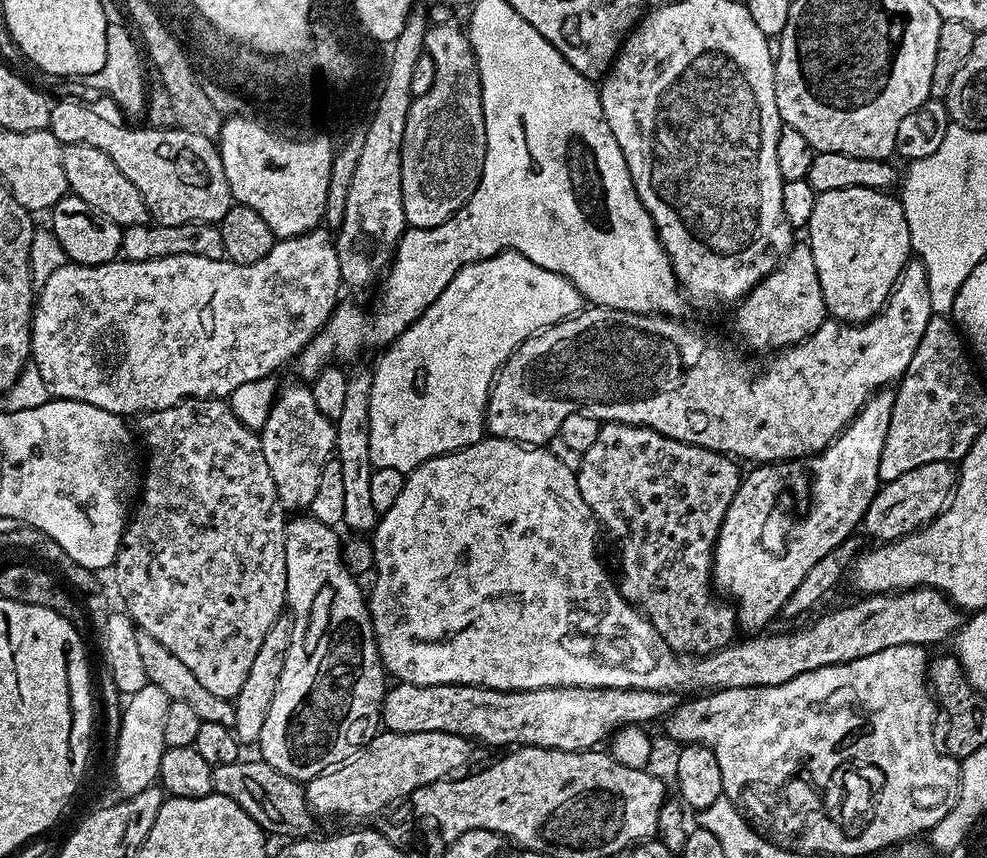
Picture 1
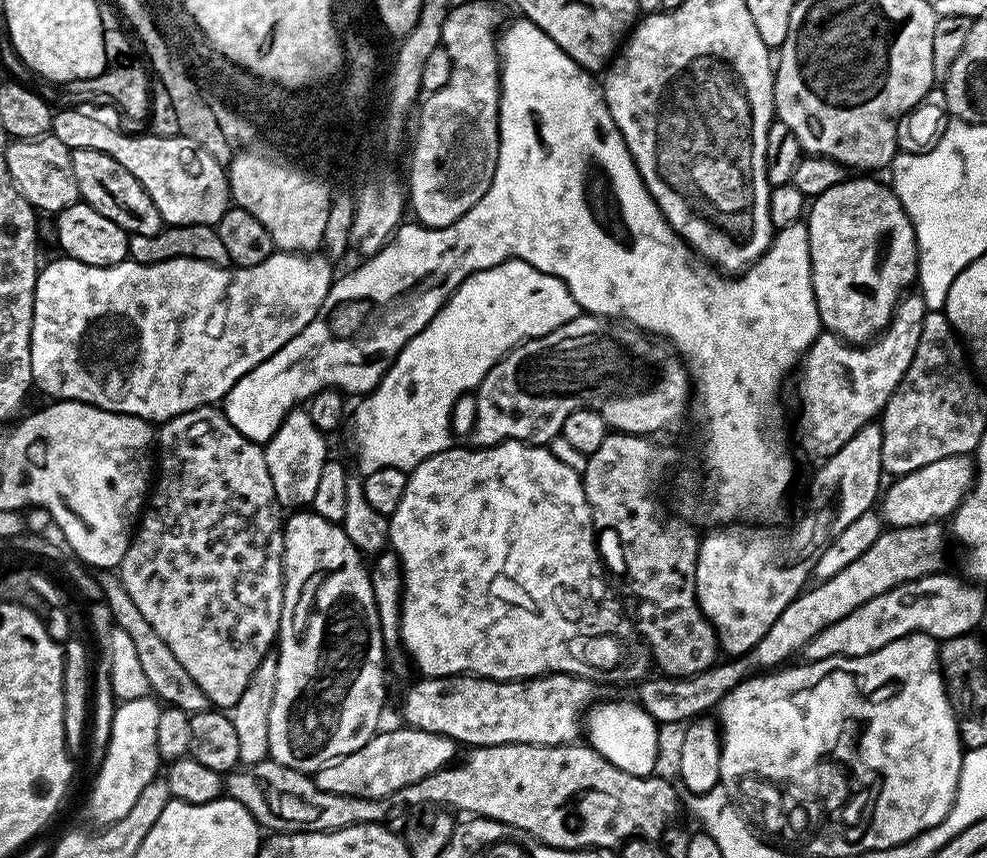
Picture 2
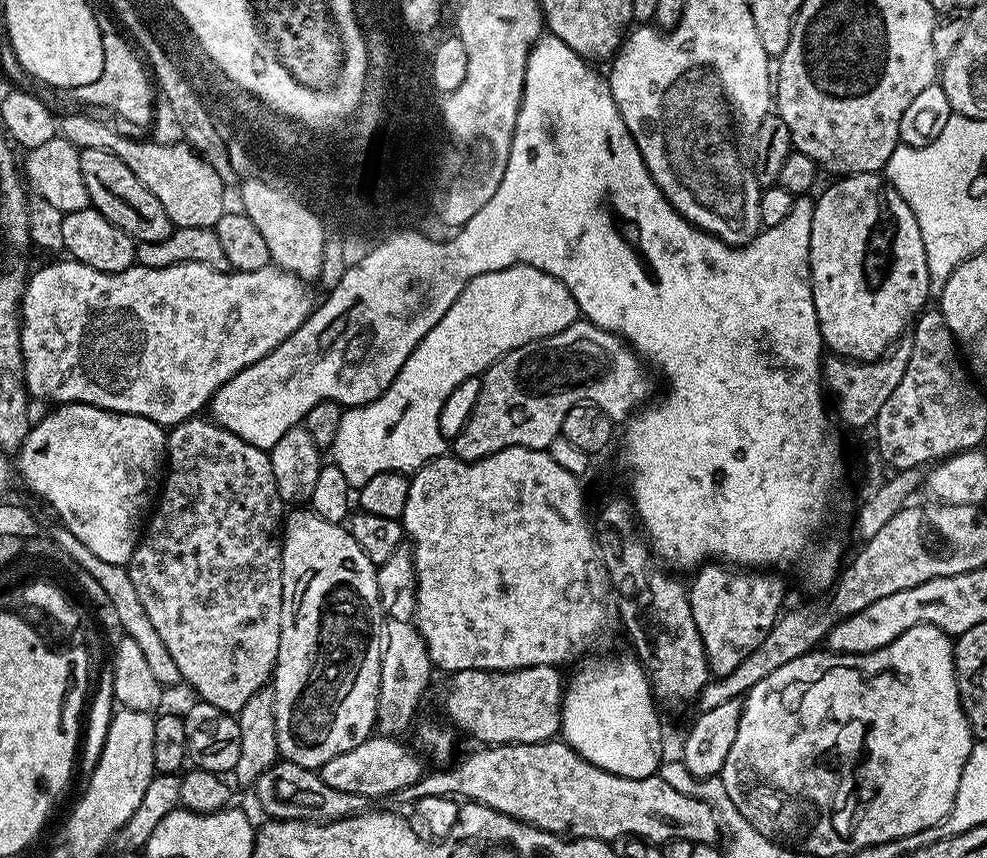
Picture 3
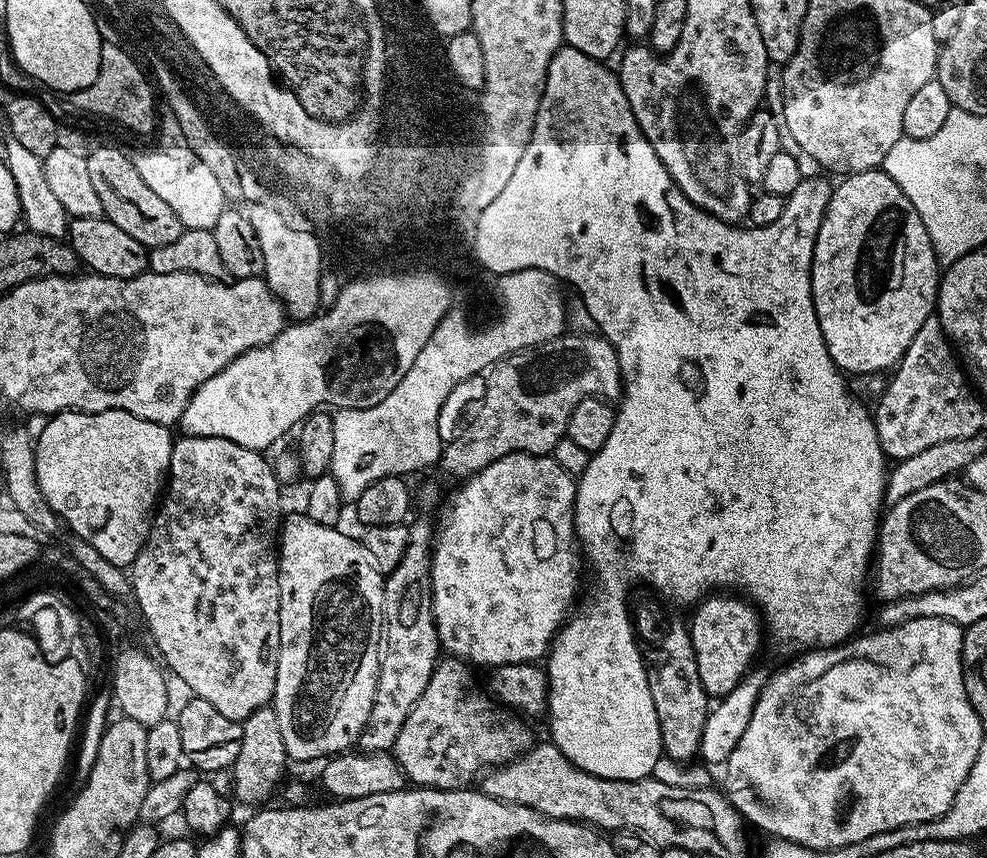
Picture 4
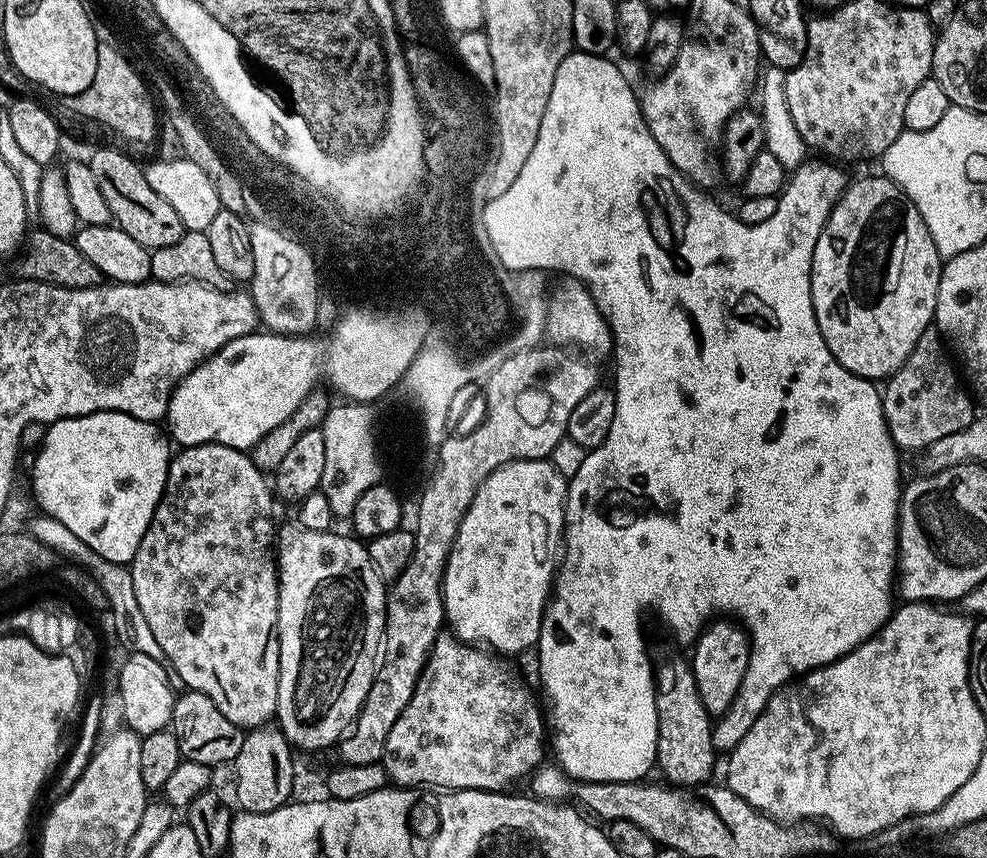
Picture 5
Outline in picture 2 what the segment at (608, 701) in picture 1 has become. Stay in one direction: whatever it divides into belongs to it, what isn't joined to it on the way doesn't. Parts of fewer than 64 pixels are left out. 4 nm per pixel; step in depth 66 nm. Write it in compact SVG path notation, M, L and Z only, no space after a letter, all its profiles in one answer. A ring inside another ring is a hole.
M939 523L919 524L909 528L888 528L881 531L878 542L862 554L846 570L838 570L834 578L822 580L815 583L814 588L809 587L778 614L778 622L766 630L762 642L746 653L744 656L725 659L717 662L711 668L706 669L697 676L686 676L683 678L644 678L635 685L635 703L639 704L650 718L656 720L657 725L680 724L695 721L703 712L708 712L719 706L743 680L749 676L759 673L761 670L774 670L785 662L791 661L792 655L803 653L812 639L826 626L830 626L840 619L846 618L862 606L862 602L870 602L870 598L878 598L878 594L886 594L890 589L899 584L905 584L911 580L917 580L923 576L933 576L941 571L944 565L944 532ZM812 588L812 589L811 589ZM789 659L789 660L788 660ZM784 660L784 661L783 661ZM548 672L544 676L533 676L531 680L491 680L485 676L430 676L417 679L406 692L402 702L403 720L409 727L420 728L423 732L433 732L439 736L448 736L457 745L489 748L495 744L537 744L538 746L558 746L579 741L582 736L582 717L593 704L601 699L601 685L595 680L587 680L585 676L572 676L569 672ZM684 720L684 721L683 721Z

